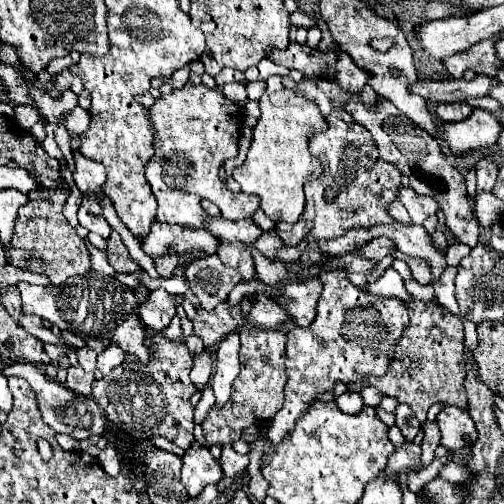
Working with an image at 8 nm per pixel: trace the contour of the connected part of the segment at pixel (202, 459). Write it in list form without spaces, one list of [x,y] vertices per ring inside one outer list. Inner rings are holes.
[[[195,444],[185,452],[181,482],[187,488],[189,498],[195,498],[199,492],[203,492],[205,486],[217,484],[221,478],[223,468],[205,446]]]

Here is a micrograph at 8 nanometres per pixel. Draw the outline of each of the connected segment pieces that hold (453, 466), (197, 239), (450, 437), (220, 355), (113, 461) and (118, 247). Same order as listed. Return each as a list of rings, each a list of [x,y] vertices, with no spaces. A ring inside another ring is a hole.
[[[447,462],[441,470],[439,470],[439,478],[449,480],[449,482],[463,482],[467,480],[471,474],[467,474],[467,468],[459,462]]]
[[[159,224],[151,226],[145,238],[137,238],[143,252],[149,258],[161,258],[169,254],[183,254],[191,250],[203,250],[207,256],[217,254],[221,238],[203,228],[187,228],[179,224]]]
[[[443,406],[437,414],[437,424],[441,430],[441,444],[447,450],[459,450],[475,444],[477,428],[467,410],[457,406]]]
[[[233,332],[217,348],[217,354],[215,354],[215,374],[213,374],[213,380],[211,380],[211,388],[213,388],[215,398],[217,398],[215,406],[223,404],[223,400],[231,392],[231,382],[239,374],[239,368],[241,368],[239,346],[241,346],[239,334]]]
[[[107,446],[99,456],[97,456],[99,464],[103,466],[103,470],[111,476],[117,476],[121,470],[121,460],[118,458],[118,453],[113,446]]]
[[[111,232],[109,240],[107,240],[107,256],[109,256],[109,264],[115,268],[115,272],[137,272],[137,270],[141,270],[139,264],[131,258],[127,246],[123,244],[123,240],[117,232]]]

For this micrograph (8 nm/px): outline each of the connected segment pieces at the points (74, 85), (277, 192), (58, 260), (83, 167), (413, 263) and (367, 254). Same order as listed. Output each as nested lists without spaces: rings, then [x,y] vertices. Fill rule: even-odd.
[[[63,70],[63,72],[59,72],[59,74],[57,74],[55,88],[51,90],[51,96],[53,96],[53,98],[57,98],[63,90],[71,90],[71,92],[79,94],[83,88],[85,88],[85,86],[83,86],[83,82],[79,80],[79,76],[77,76],[77,74],[73,74],[71,70]]]
[[[269,76],[259,106],[261,116],[255,126],[251,148],[243,166],[233,170],[233,178],[241,184],[241,192],[257,194],[261,198],[261,208],[271,220],[295,224],[305,206],[303,186],[323,172],[321,162],[309,152],[309,134],[327,130],[327,122],[313,102],[297,90],[285,88],[281,76]]]
[[[61,172],[61,180],[57,188],[39,188],[29,194],[29,202],[19,210],[19,218],[15,222],[15,234],[11,246],[7,250],[9,264],[23,268],[27,266],[27,258],[33,250],[41,254],[45,260],[45,274],[49,276],[51,284],[63,284],[69,276],[89,272],[89,252],[85,248],[85,240],[75,234],[71,224],[63,216],[63,206],[69,196],[69,188],[65,186],[65,178]]]
[[[73,150],[75,156],[75,184],[81,190],[81,194],[85,198],[95,198],[97,202],[101,202],[103,198],[107,198],[103,186],[107,180],[107,172],[105,168],[89,158],[83,158],[79,150]]]
[[[407,258],[405,262],[409,264],[413,278],[415,278],[421,286],[427,286],[427,284],[431,282],[431,268],[427,266],[427,262],[419,262],[419,260],[415,260],[415,258]]]
[[[375,238],[373,242],[369,242],[369,246],[365,246],[363,250],[363,258],[369,260],[383,260],[383,256],[387,256],[391,250],[395,250],[395,242],[391,242],[389,238]]]

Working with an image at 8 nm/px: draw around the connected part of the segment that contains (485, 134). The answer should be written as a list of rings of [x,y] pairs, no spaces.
[[[475,108],[469,118],[461,122],[443,122],[441,132],[449,144],[451,154],[467,154],[475,148],[491,148],[499,138],[501,124],[497,118],[481,108]]]

